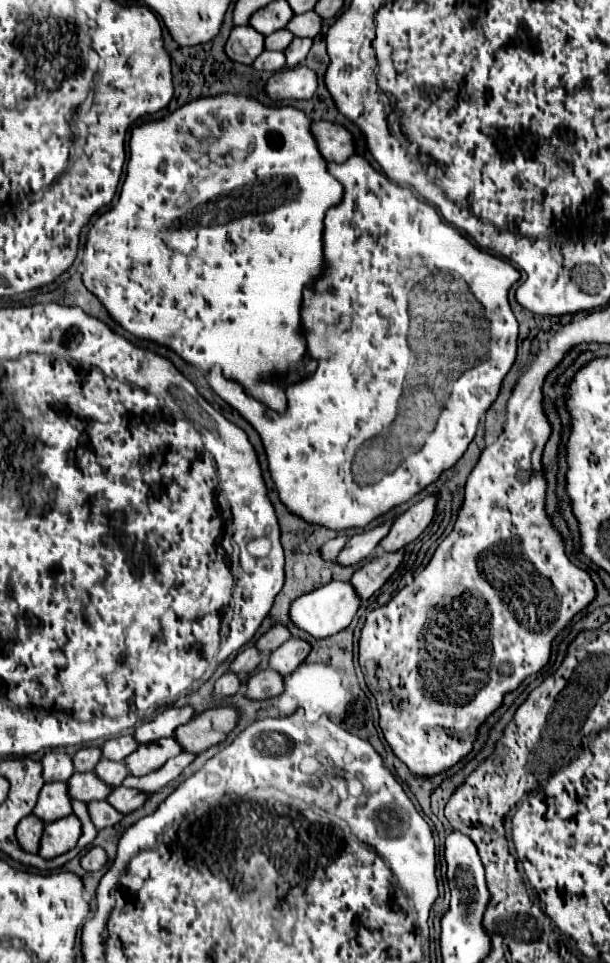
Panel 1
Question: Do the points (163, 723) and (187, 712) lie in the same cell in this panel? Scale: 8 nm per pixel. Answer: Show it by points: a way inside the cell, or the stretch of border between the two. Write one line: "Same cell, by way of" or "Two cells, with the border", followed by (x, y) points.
Same cell, by way of (175, 719)

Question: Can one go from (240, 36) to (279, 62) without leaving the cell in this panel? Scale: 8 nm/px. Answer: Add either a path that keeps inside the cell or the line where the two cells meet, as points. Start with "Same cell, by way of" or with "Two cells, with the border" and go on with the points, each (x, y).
Two cells, with the border (251, 66), (253, 64), (253, 61), (255, 61), (255, 59), (257, 59), (257, 57), (259, 57), (259, 55), (265, 50)

